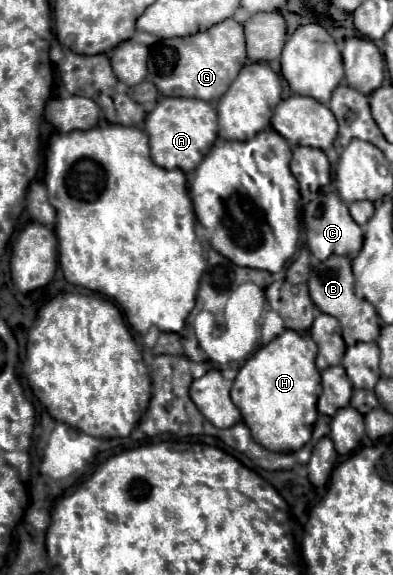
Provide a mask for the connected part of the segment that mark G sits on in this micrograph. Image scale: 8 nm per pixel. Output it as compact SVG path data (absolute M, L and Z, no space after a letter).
M230 18L212 26L206 32L156 42L150 48L148 78L156 84L156 88L164 96L184 96L212 102L218 100L228 90L244 62L246 62L244 30L242 24Z

